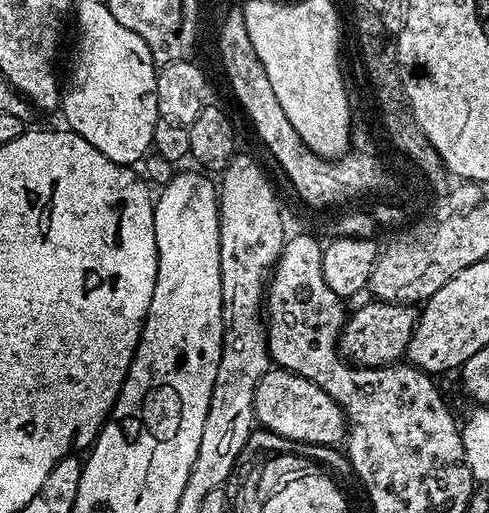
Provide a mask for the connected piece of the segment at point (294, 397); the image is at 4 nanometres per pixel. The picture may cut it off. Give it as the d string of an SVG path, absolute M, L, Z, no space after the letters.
M277 367L267 369L265 375L256 383L254 420L261 428L284 439L331 447L343 444L348 428L342 409L323 389L300 375Z

